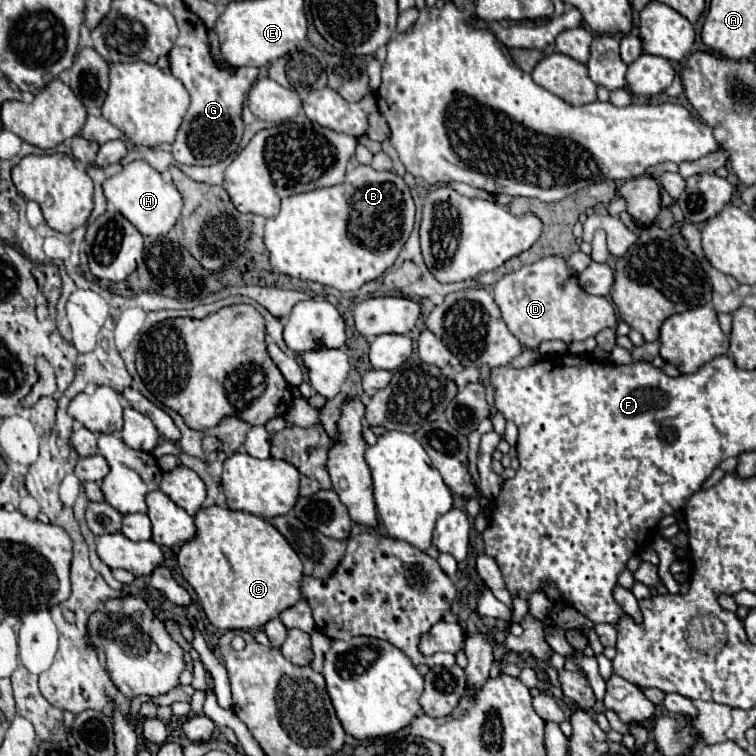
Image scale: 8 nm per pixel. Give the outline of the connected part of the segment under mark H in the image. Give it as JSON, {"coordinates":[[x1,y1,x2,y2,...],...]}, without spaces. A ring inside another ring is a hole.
{"coordinates":[[133,160,129,164,125,164,121,168,121,172,117,172,115,176,111,176,103,182,103,192,105,192,105,198,129,222,133,222,133,226,137,226,137,230,143,236,167,234,175,226,175,222,183,210,183,198,181,198,179,190,173,186,173,182,165,182,163,176,145,160]]}

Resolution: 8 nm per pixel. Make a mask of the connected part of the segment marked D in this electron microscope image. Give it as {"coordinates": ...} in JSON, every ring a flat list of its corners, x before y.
{"coordinates":[[549,256,505,274,493,288,497,306,511,334,529,350,537,350,545,340,563,340,565,344,597,336,603,328,615,328,617,316,613,304,603,296,591,296,577,284,577,274,563,258]]}

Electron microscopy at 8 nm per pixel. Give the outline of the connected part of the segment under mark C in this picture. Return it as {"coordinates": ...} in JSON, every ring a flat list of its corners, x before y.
{"coordinates":[[209,506,195,514,195,536,185,542,177,554,183,578,193,586,197,598,209,618,219,630,257,630,271,618,277,618,285,608,293,606,299,598,299,580,303,564,289,542,261,516,249,512,235,512,229,508]]}

